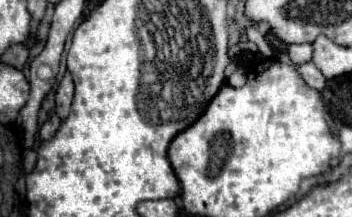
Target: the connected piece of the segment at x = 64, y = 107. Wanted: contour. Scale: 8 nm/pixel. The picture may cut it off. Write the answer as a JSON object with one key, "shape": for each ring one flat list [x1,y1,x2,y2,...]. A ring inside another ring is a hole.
{"shape":[[66,73,60,87,58,87,58,93,56,93,56,115,64,121,70,113,70,105,72,105,72,99,74,99,74,83,72,83,72,77]]}

